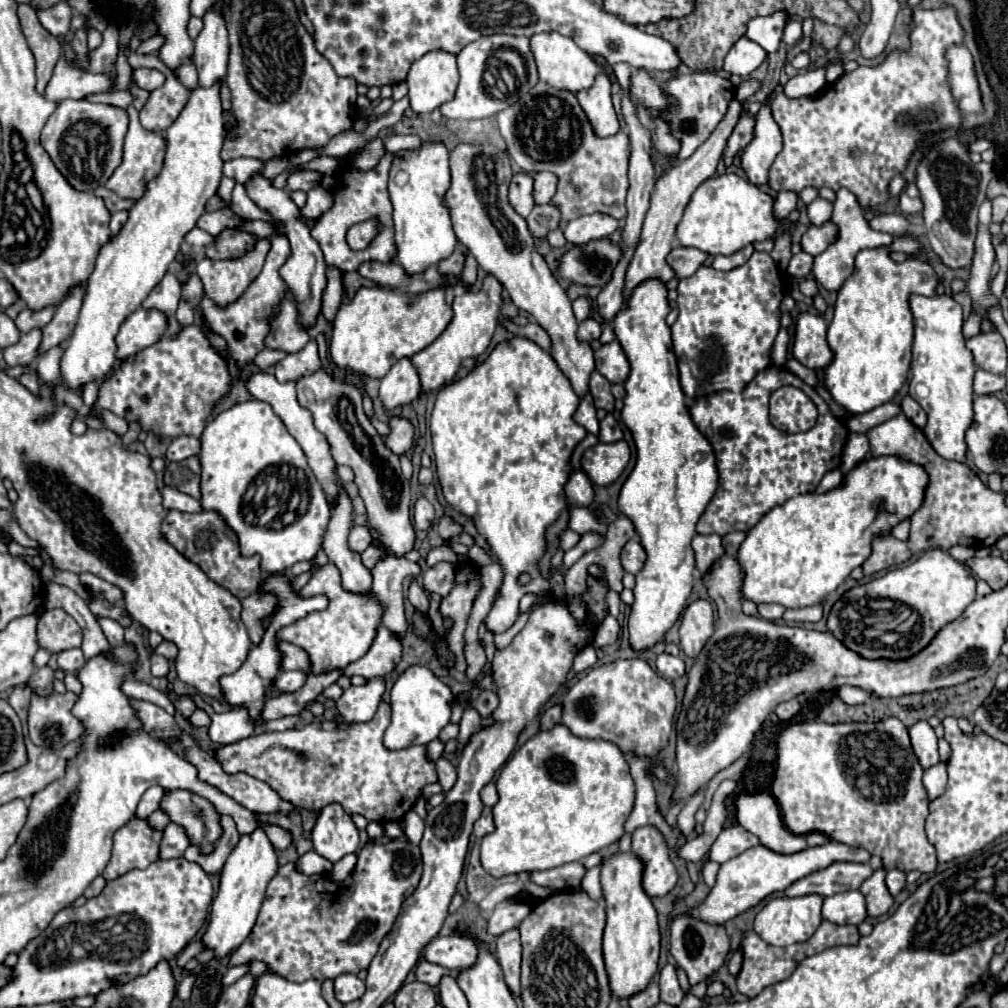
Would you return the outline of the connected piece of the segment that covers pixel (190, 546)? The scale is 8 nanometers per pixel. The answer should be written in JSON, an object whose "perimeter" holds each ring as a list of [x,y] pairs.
{"perimeter":[[[176,509],[168,511],[162,523],[162,535],[190,561],[194,561],[200,569],[204,569],[216,583],[224,585],[238,599],[254,593],[262,581],[260,557],[242,557],[240,543],[236,533],[222,521],[216,511],[200,511],[200,513],[180,513]]]}

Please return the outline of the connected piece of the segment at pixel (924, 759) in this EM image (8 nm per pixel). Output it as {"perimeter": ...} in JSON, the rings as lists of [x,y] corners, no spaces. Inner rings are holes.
{"perimeter":[[[918,721],[916,725],[910,727],[910,741],[912,741],[912,749],[924,771],[940,763],[938,739],[936,739],[934,729],[926,721]]]}

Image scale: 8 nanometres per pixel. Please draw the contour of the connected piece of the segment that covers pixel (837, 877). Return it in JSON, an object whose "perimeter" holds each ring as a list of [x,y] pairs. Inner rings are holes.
{"perimeter":[[[832,863],[826,869],[814,871],[802,879],[798,879],[796,883],[792,883],[784,895],[786,897],[802,897],[802,895],[836,895],[842,891],[850,891],[850,889],[860,889],[860,885],[872,875],[870,865],[866,863]]]}

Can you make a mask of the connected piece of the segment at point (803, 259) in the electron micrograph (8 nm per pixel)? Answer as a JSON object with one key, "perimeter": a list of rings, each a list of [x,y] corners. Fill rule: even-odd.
{"perimeter":[[[800,251],[800,253],[792,255],[790,265],[788,265],[788,273],[790,273],[792,277],[804,279],[810,271],[812,271],[812,255],[808,255],[806,251]]]}

